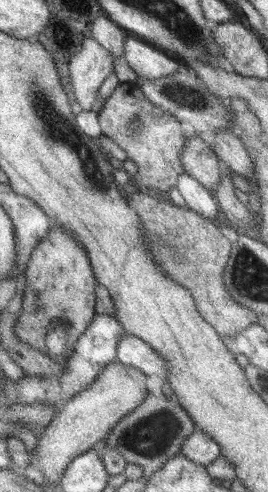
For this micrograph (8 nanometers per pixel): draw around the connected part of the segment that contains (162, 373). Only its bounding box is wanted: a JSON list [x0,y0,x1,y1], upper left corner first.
[117,335,170,395]

